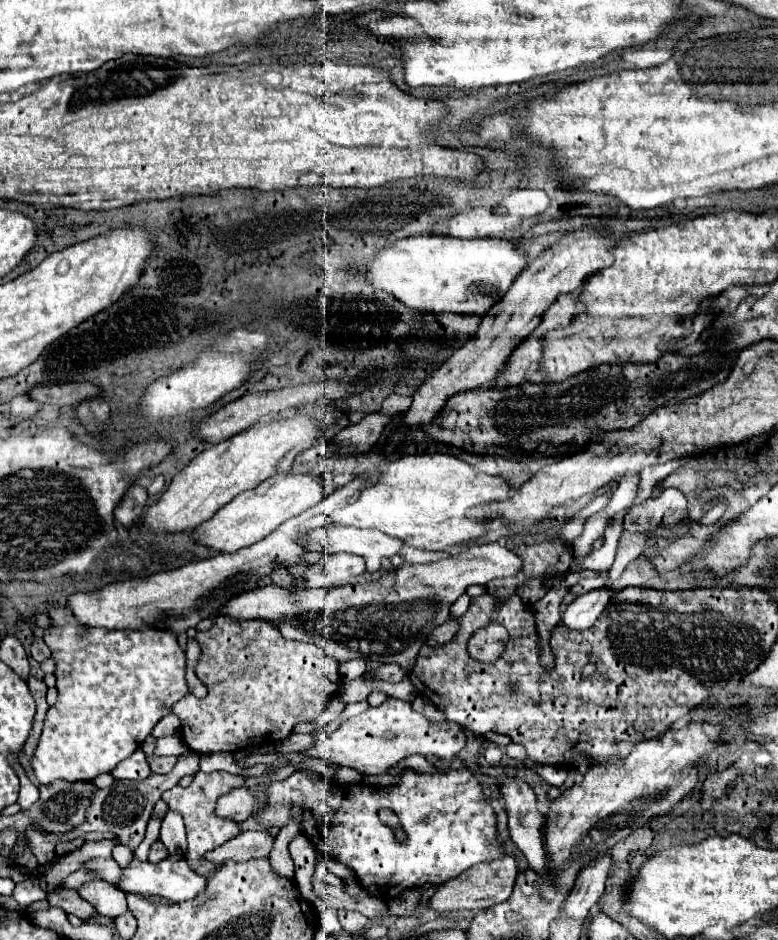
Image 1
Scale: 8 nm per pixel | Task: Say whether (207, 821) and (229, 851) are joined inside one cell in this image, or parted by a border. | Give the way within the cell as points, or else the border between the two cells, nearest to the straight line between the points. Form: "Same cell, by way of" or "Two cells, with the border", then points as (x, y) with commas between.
Two cells, with the border (217, 864), (206, 858), (207, 853), (219, 848), (222, 844), (229, 842), (232, 838), (239, 836), (243, 832)

